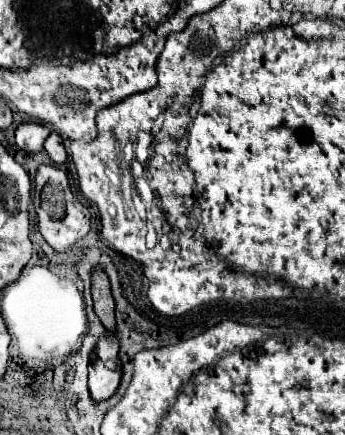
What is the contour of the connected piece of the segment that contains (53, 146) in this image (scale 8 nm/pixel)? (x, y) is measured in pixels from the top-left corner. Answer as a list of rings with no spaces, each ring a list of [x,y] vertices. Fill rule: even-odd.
[[[50,133],[50,137],[48,137],[46,143],[44,143],[44,149],[46,149],[46,153],[48,153],[48,157],[50,157],[50,161],[52,161],[54,165],[60,167],[60,165],[66,163],[66,149],[64,149],[64,145],[62,145],[60,135]]]

